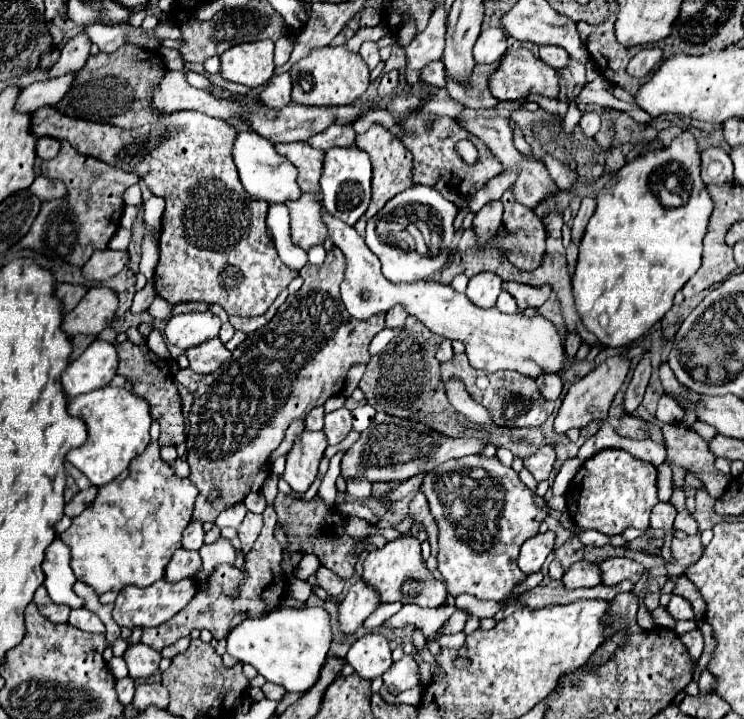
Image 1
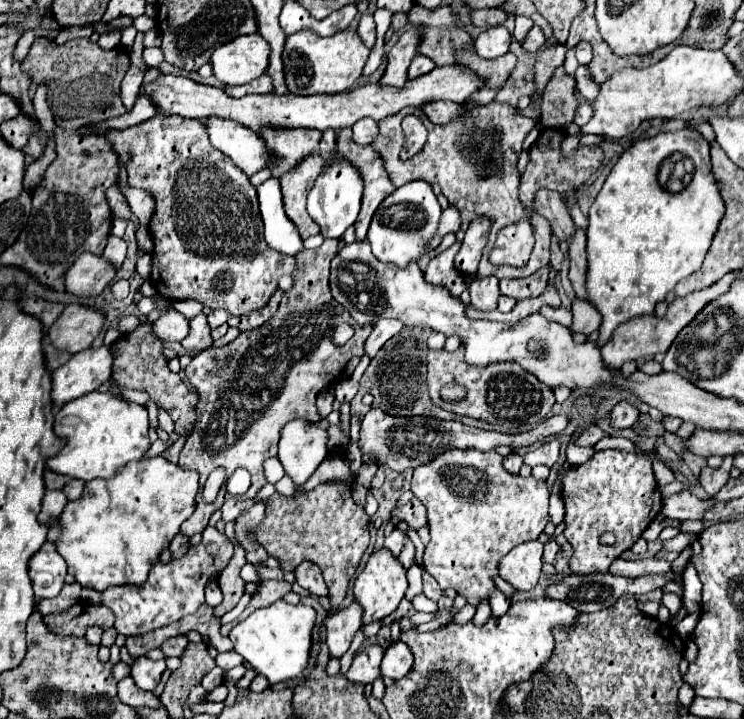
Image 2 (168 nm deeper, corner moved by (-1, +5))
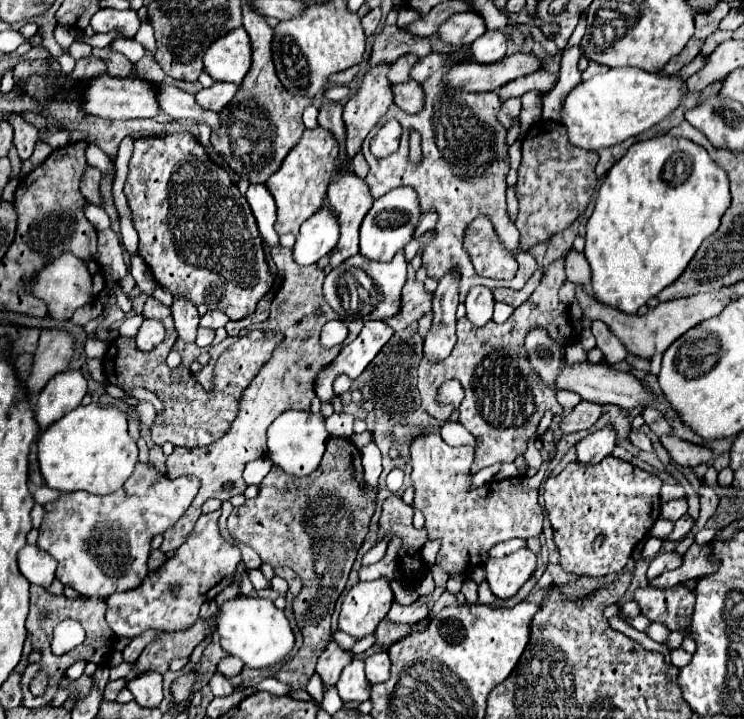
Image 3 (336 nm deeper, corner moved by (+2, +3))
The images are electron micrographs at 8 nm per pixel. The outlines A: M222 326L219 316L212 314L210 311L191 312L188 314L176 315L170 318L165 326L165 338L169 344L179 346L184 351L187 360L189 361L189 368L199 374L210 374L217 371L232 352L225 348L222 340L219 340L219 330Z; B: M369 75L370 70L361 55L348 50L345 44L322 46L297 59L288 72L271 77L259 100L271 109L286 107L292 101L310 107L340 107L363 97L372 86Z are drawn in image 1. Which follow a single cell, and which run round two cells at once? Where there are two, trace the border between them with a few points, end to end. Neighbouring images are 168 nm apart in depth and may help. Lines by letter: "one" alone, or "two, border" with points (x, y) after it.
A: two, border (217, 337), (207, 339), (184, 351)
B: two, border (288, 72), (291, 78), (292, 100)

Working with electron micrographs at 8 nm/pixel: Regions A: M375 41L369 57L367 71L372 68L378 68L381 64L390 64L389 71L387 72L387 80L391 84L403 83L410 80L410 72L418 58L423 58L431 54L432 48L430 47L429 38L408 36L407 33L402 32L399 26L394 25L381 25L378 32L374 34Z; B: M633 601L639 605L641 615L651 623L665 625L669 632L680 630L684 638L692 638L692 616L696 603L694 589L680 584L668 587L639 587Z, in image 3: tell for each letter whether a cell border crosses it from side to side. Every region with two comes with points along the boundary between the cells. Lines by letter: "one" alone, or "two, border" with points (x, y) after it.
A: two, border (417, 58), (411, 52), (406, 52), (389, 63)
B: one

